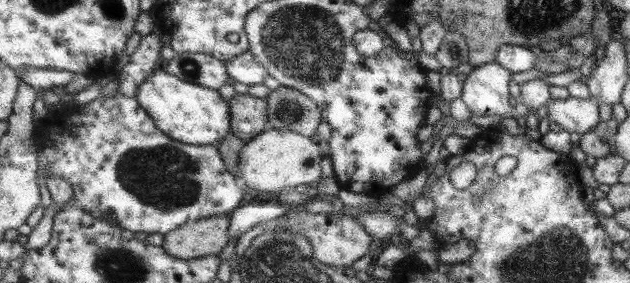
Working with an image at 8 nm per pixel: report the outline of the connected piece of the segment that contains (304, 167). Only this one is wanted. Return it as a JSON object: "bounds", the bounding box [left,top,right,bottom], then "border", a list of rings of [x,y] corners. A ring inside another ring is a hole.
{"bounds":[239,129,323,195],"border":[[[272,129],[258,134],[246,143],[239,160],[240,180],[248,192],[276,195],[284,188],[302,186],[323,178],[322,150],[318,143],[306,135],[290,130]]]}

